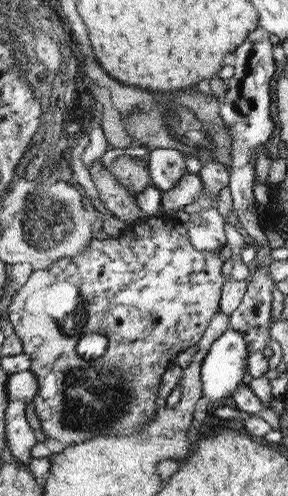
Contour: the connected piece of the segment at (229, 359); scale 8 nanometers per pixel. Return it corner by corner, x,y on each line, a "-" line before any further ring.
227,329
215,343
211,344
209,353
203,358
201,364
201,388
203,388
203,397
209,400
209,408
217,407
217,400
231,396
242,382
247,363
247,340
242,332

